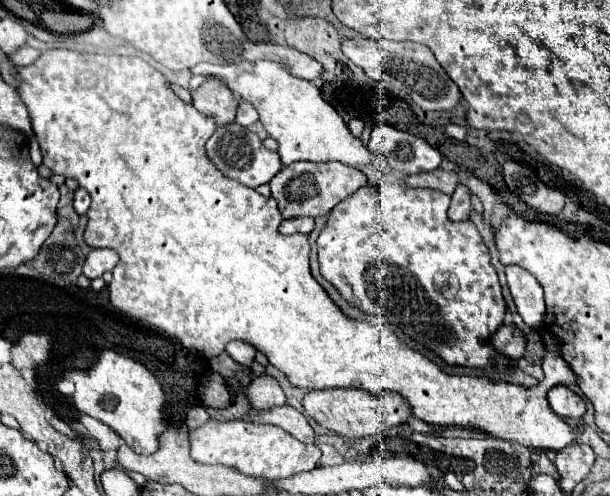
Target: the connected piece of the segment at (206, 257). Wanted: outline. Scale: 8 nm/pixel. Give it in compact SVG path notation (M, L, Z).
M49 50L45 54L41 54L31 66L17 68L17 70L19 70L19 78L21 78L19 94L25 102L25 106L29 108L31 124L33 124L33 130L37 134L37 140L39 140L39 146L41 146L41 152L43 152L43 164L47 168L51 168L53 174L75 178L79 182L79 186L85 188L91 194L91 206L87 210L87 228L85 228L85 234L83 234L85 242L91 248L113 248L119 254L119 262L113 268L113 280L109 284L109 300L119 312L123 312L129 318L157 326L171 336L177 336L185 348L197 348L207 358L221 354L225 350L227 342L243 340L243 342L251 344L255 350L263 352L267 356L267 360L287 376L289 384L297 386L297 388L305 388L305 390L363 388L371 394L395 392L409 404L409 410L415 418L419 418L427 424L433 424L433 426L475 428L475 430L485 432L491 438L507 440L511 444L519 444L519 446L531 444L531 446L525 446L525 448L533 448L533 450L537 450L537 448L547 450L549 448L549 450L559 452L559 450L563 450L571 444L577 444L575 430L565 420L561 420L549 408L549 404L545 404L545 394L549 390L547 380L541 380L537 386L525 388L525 386L519 386L519 384L513 384L513 382L491 380L491 378L485 378L485 376L447 374L431 358L409 348L405 342L397 340L397 336L391 332L391 328L387 324L369 324L369 322L361 322L361 320L353 320L353 318L345 316L309 272L309 240L307 240L307 236L305 234L291 234L291 236L279 234L277 228L279 228L283 216L279 214L277 202L273 198L265 198L265 196L257 194L257 190L253 190L253 188L245 188L243 184L237 184L235 180L221 176L221 172L209 162L207 152L205 152L205 142L209 140L209 136L217 128L215 122L211 118L207 118L205 114L197 112L189 102L183 102L167 86L167 78L161 72L157 72L155 68L151 68L145 60L131 58L131 56L97 56L97 54L79 54L79 52L73 52L73 50Z

